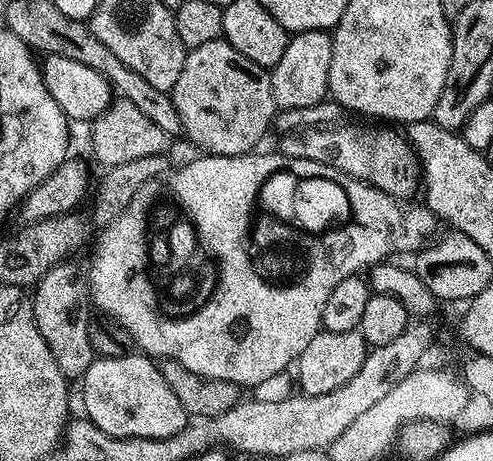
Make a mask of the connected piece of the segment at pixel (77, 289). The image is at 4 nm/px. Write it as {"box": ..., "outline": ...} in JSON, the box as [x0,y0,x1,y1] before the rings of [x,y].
{"box":[31,263,97,379],"outline":[[[69,263],[53,266],[34,286],[31,306],[33,319],[37,323],[37,331],[41,331],[41,339],[53,351],[53,359],[61,367],[61,371],[69,379],[81,379],[85,371],[89,371],[97,354],[93,351],[93,343],[89,343],[89,327],[93,320],[93,306],[89,300],[89,289],[79,269]]]}

